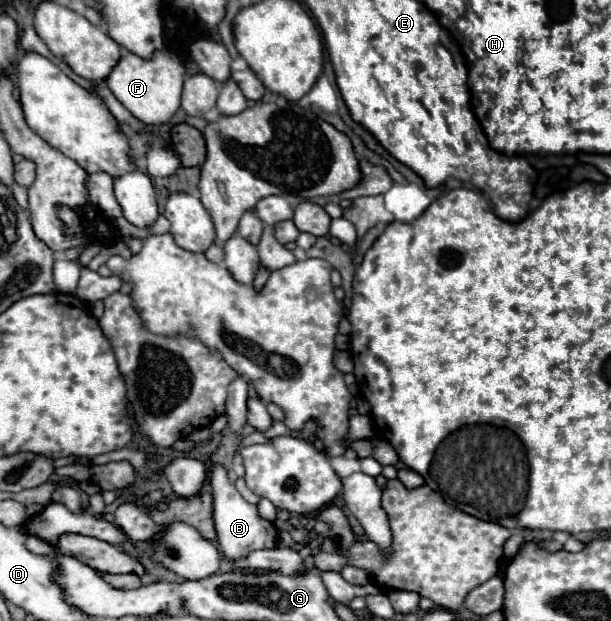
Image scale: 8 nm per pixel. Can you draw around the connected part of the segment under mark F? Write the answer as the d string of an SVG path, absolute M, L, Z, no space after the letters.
M171 50L155 52L151 60L143 60L131 52L125 52L113 72L107 78L109 90L115 98L145 124L167 124L179 110L181 90L185 80L185 66Z

